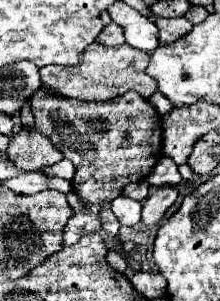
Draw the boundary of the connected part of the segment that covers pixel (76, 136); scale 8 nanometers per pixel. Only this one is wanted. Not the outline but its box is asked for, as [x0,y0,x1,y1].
[31,89,161,245]

